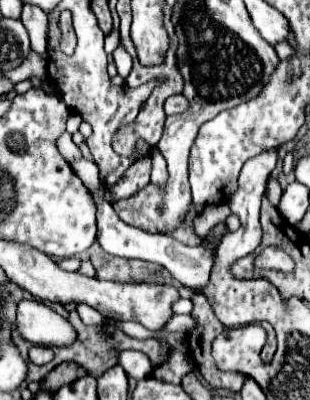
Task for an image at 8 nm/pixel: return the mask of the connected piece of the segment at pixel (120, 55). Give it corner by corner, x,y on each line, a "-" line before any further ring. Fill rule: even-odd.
119,45
119,47
115,49
115,53
113,53
113,59
115,59
117,73
125,79
125,77
129,75
129,71
131,71
131,57
129,57
129,55
127,55
127,51

